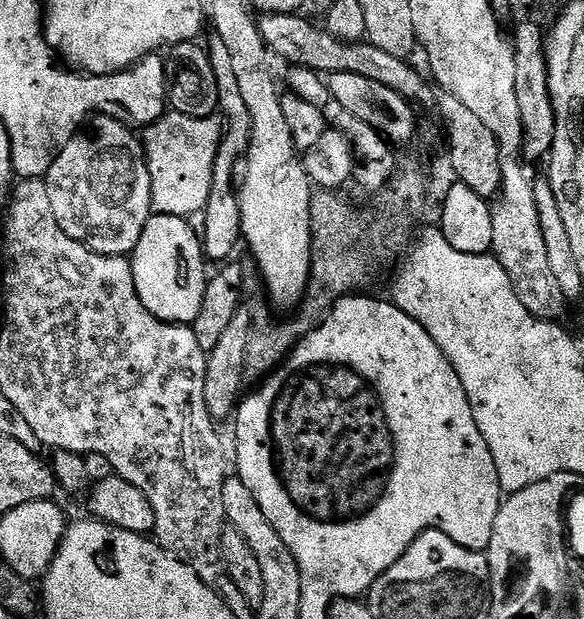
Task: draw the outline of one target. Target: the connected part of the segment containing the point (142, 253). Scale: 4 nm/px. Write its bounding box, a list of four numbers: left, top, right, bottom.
[132,215,208,325]

